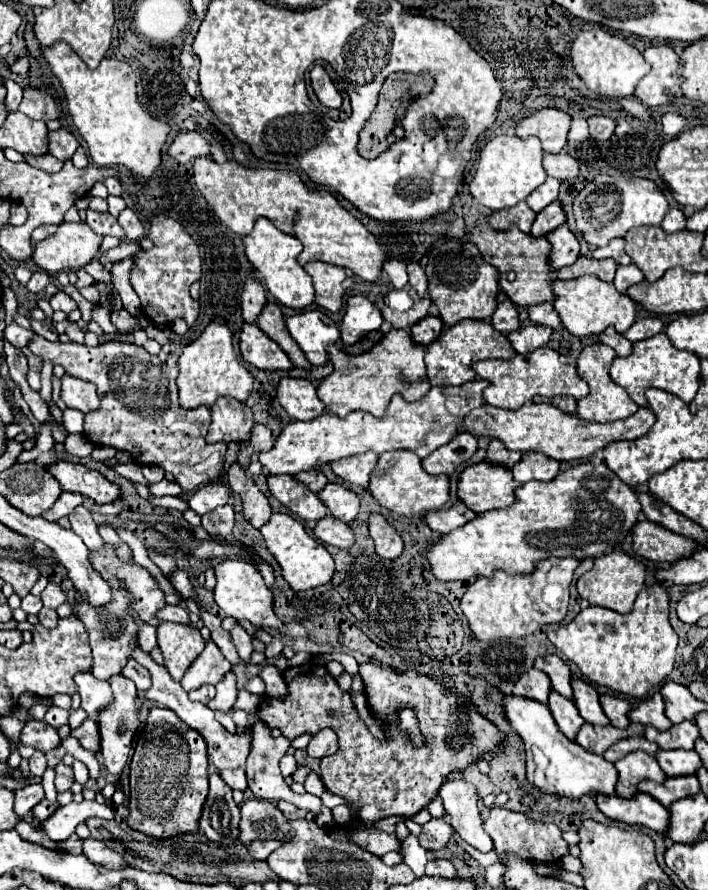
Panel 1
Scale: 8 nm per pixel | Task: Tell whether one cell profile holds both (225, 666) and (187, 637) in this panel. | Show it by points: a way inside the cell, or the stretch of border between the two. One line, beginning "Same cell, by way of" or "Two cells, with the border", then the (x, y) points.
Two cells, with the border (180, 682), (185, 671), (202, 653), (206, 643)

